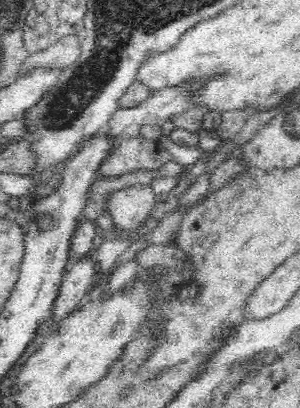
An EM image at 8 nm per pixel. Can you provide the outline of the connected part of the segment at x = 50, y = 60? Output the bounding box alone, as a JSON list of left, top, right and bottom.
[17,34,81,77]

